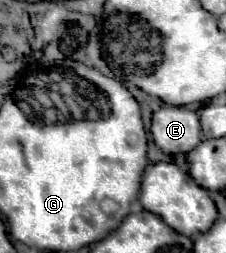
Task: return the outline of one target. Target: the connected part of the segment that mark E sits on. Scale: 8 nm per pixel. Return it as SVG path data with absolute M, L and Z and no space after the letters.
M162 106L152 116L150 128L156 146L164 154L178 154L190 152L200 144L200 124L198 114L184 106Z

